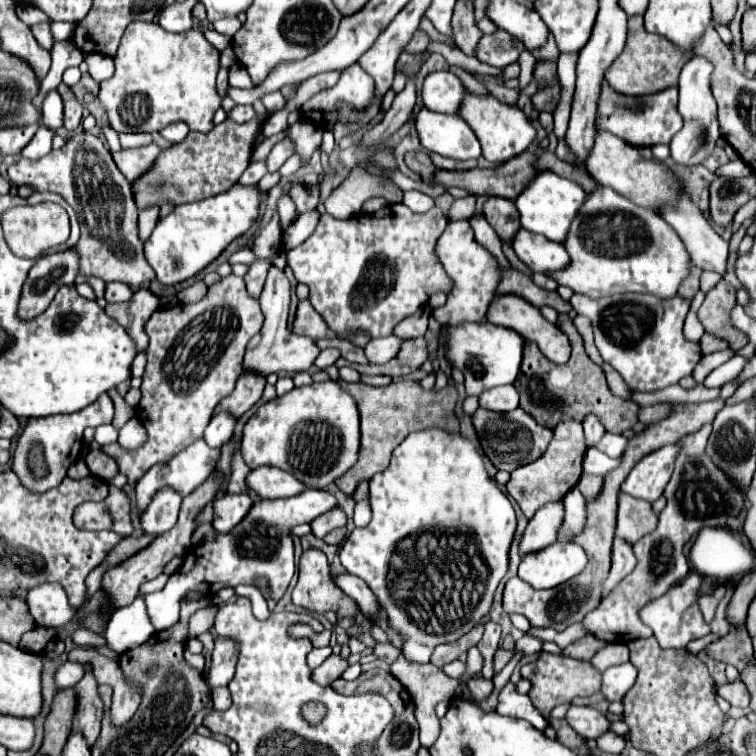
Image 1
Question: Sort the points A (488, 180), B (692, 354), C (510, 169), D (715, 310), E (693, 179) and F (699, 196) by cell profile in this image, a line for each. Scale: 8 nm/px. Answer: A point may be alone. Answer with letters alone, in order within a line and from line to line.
A C
B
D
E F

